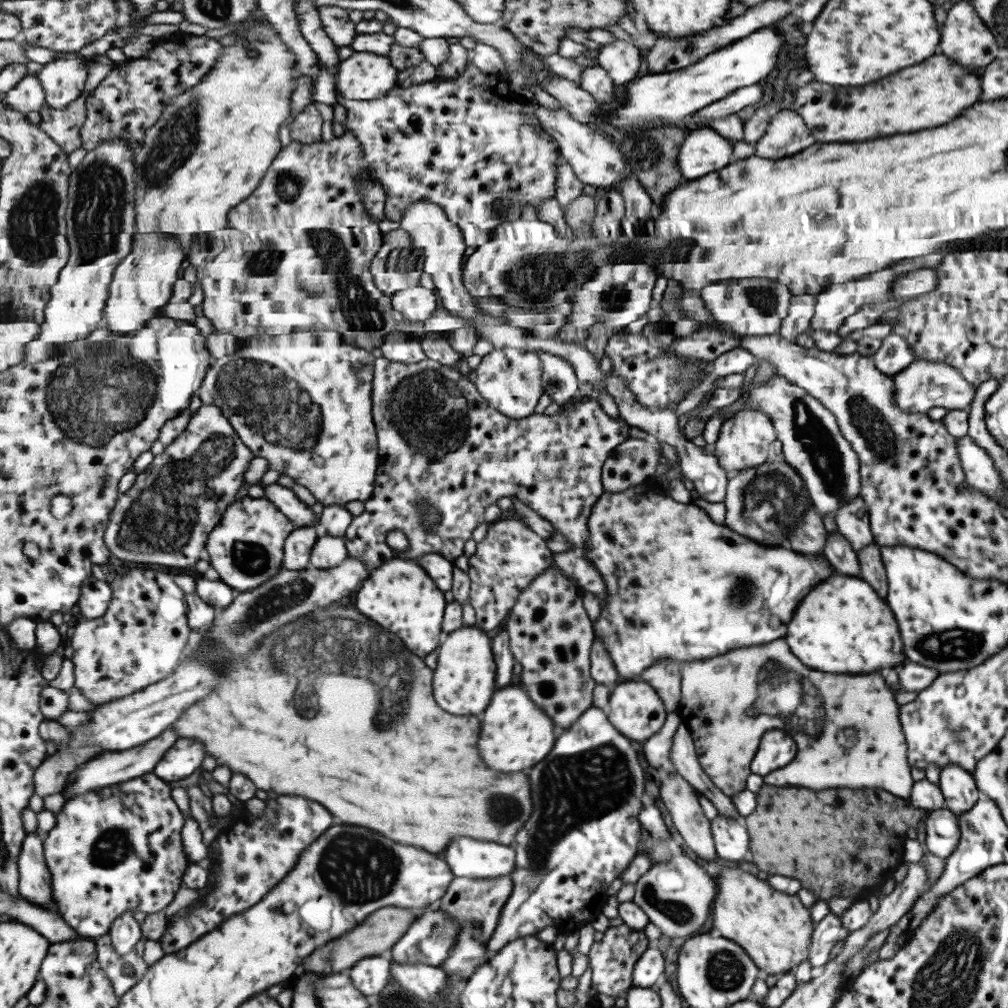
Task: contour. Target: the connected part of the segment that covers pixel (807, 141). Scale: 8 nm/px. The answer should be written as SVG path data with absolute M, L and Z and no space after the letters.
M785 104L769 118L764 135L754 142L755 156L781 159L811 146L813 140L801 117Z

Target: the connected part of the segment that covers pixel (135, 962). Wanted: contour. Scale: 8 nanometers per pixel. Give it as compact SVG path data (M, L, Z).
M110 934L94 939L98 946L99 962L102 963L103 970L110 975L110 980L114 983L114 989L119 999L143 980L150 967L143 960L146 957L143 955L145 940L144 936L130 953L120 955L113 946Z

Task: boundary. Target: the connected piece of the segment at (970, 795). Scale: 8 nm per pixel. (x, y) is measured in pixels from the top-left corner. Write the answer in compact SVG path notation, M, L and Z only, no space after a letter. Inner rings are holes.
M953 762L939 771L937 784L944 798L944 808L956 817L969 810L980 797L972 775Z

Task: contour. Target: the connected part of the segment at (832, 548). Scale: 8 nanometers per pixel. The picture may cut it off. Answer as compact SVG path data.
M838 532L827 533L823 554L825 554L827 562L837 570L836 574L860 578L859 561L857 561L855 551L845 538L838 535Z

